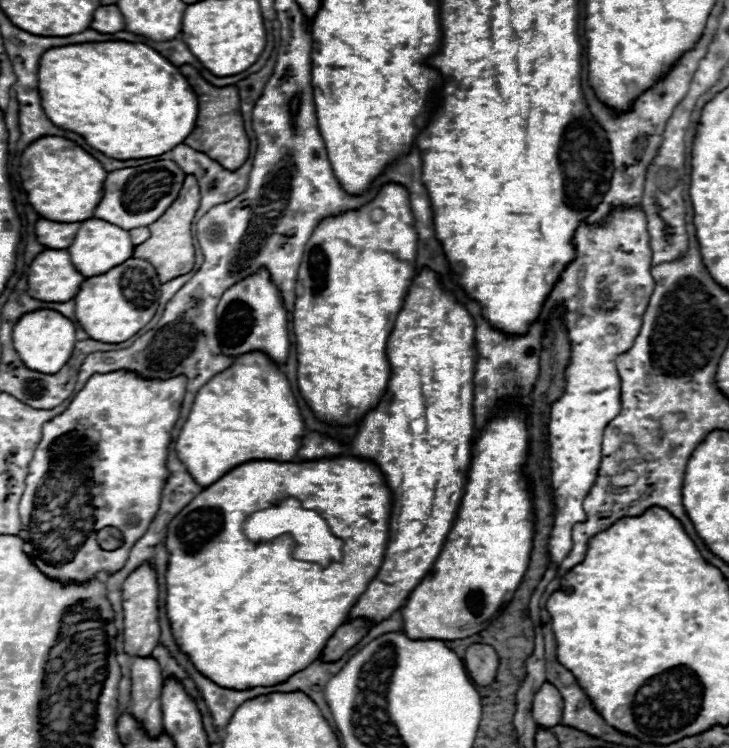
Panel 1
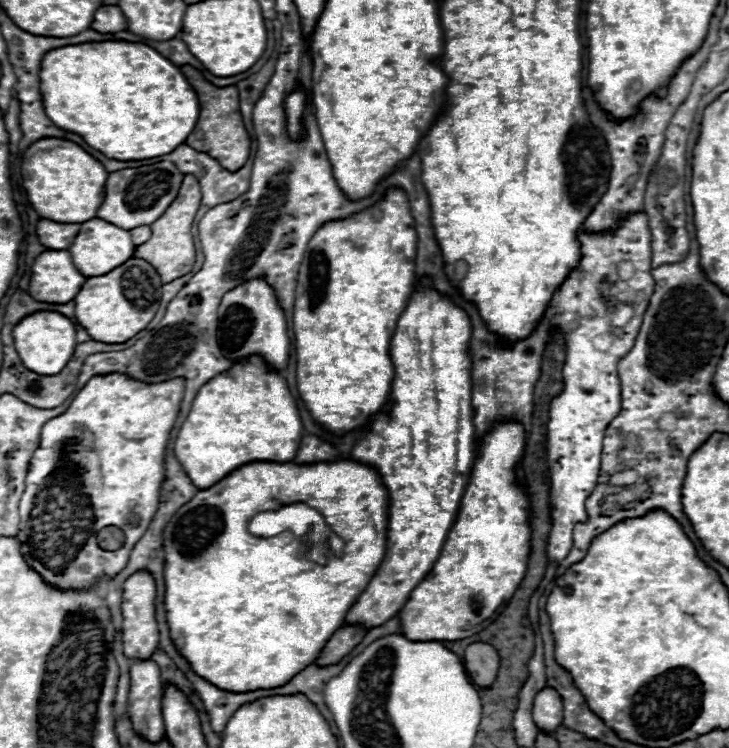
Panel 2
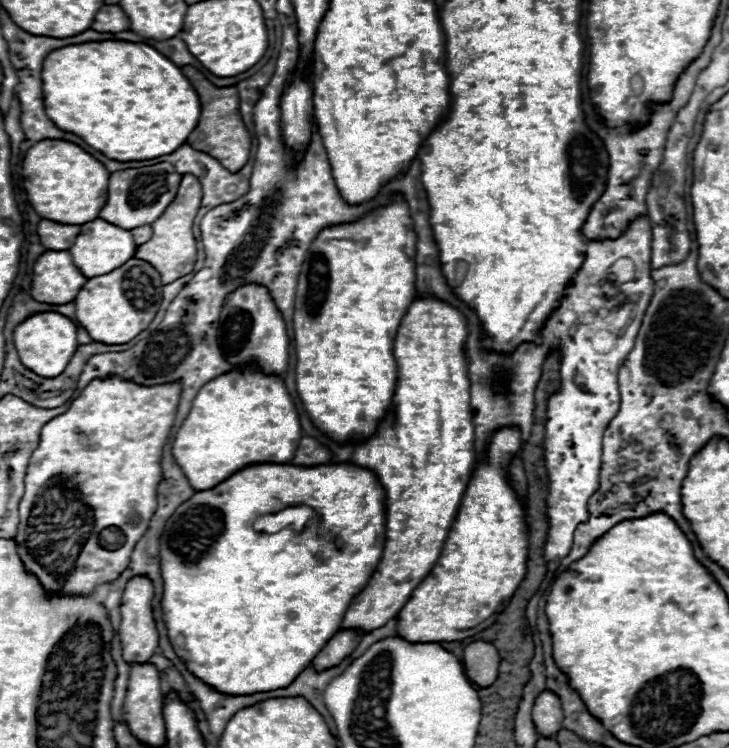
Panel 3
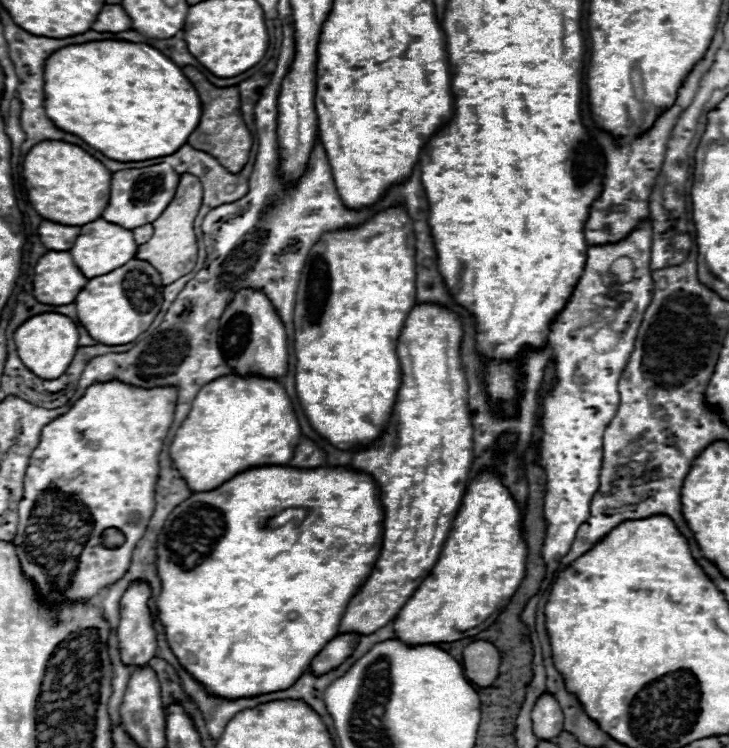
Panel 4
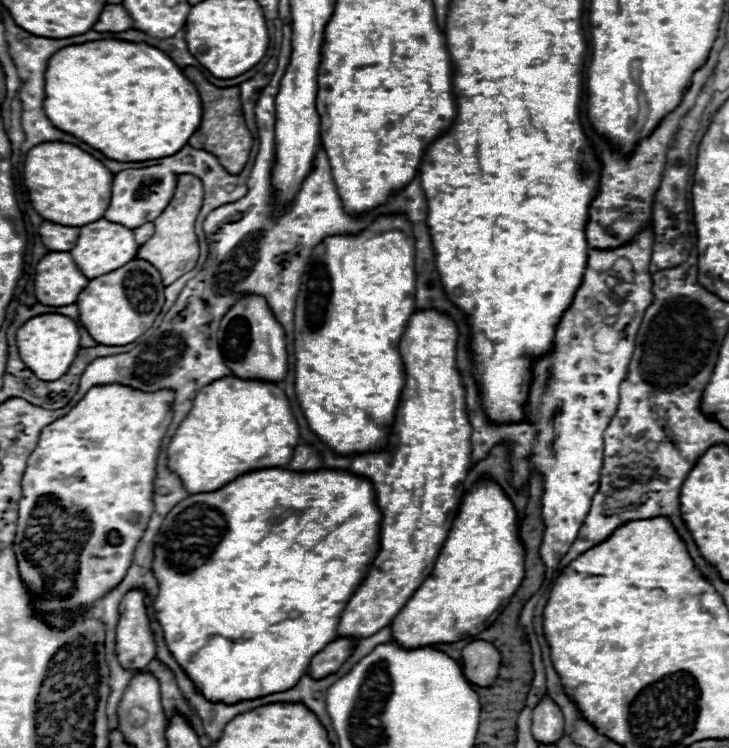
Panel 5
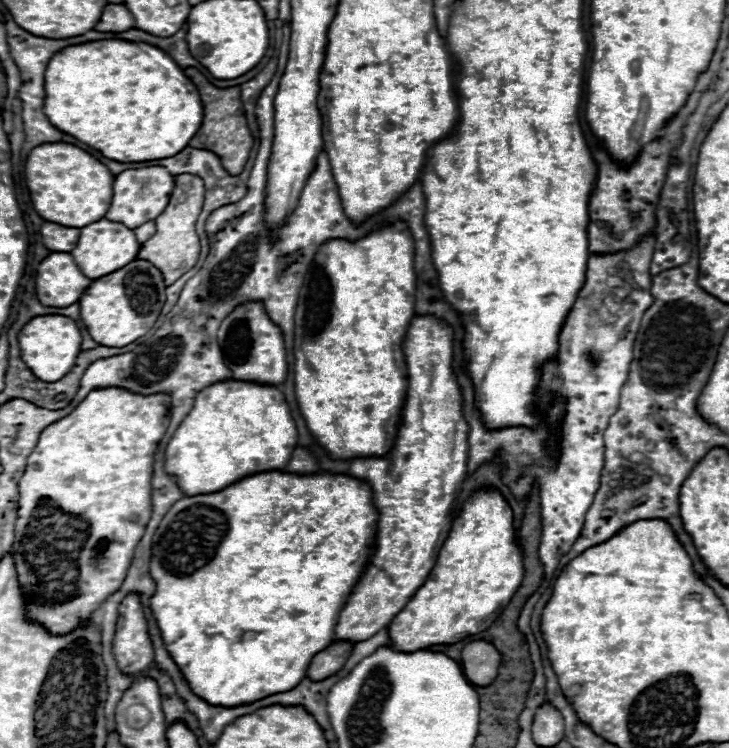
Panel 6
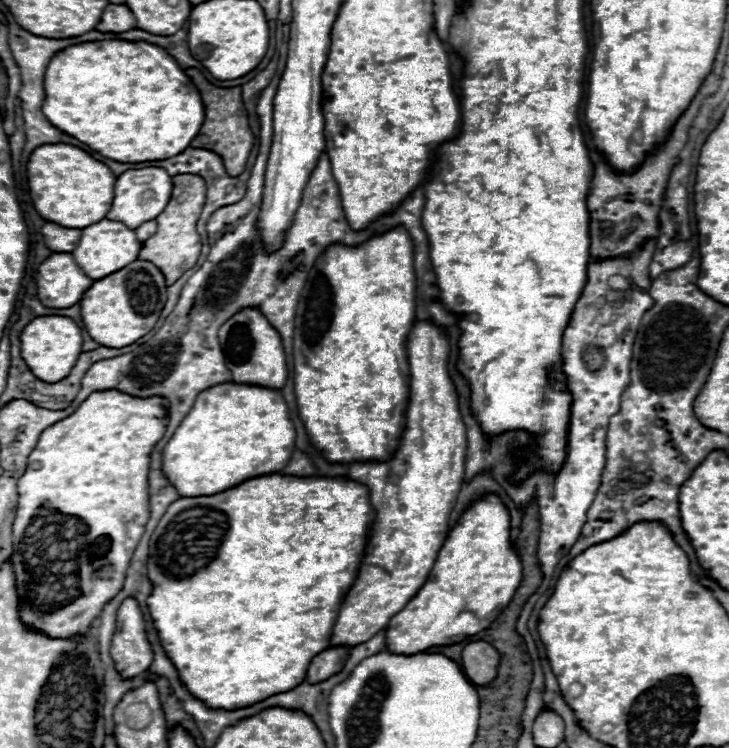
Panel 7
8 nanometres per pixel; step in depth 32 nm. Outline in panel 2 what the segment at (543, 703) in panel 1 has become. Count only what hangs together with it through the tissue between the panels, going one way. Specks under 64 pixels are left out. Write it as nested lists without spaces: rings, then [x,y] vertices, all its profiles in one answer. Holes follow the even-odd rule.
[[[544,688],[534,698],[532,708],[534,722],[538,724],[540,732],[554,732],[562,726],[562,698],[554,688]]]

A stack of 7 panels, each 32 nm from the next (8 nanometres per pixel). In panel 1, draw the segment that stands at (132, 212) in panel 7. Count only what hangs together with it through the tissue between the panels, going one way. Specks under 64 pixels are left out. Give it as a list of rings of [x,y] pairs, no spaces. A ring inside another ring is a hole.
[[[158,160],[158,162],[136,166],[136,168],[122,168],[122,170],[108,172],[104,198],[94,210],[94,218],[106,220],[124,230],[150,226],[178,198],[184,178],[186,174],[172,160]]]

